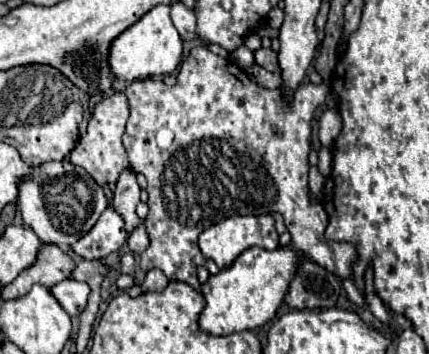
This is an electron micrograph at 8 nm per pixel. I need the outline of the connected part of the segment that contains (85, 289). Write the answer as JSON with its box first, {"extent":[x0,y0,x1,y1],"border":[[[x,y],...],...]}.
{"extent":[50,279,90,317],"border":[[[66,279],[66,281],[60,281],[58,285],[54,285],[50,291],[54,293],[54,297],[58,297],[60,305],[72,317],[80,317],[84,313],[86,303],[88,303],[88,295],[90,295],[88,283],[82,283],[76,279]]]}

